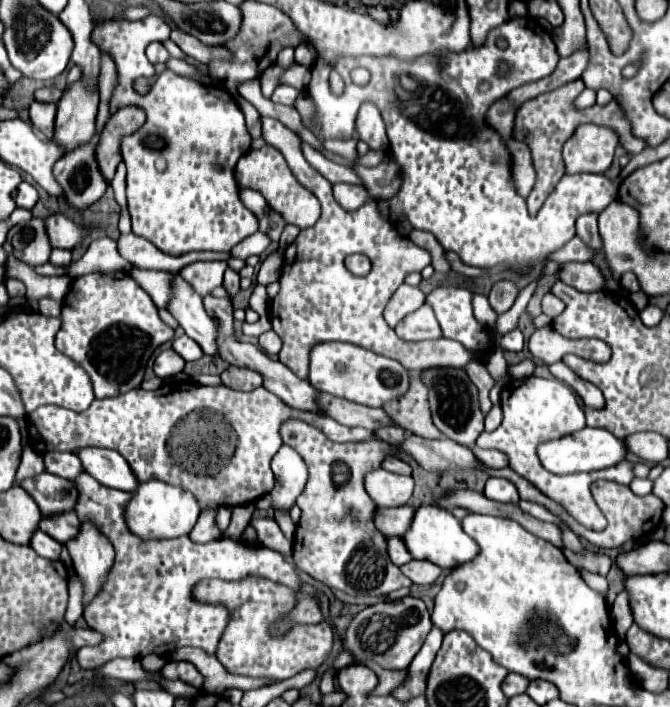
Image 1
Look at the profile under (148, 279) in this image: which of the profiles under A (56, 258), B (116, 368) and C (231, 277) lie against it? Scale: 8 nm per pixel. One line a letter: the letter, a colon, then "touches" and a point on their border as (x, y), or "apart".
A: apart
B: touches (143, 289)
C: apart

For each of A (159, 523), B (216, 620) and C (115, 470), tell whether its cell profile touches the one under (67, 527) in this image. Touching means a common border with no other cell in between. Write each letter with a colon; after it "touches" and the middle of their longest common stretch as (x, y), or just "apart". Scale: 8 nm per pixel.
A: apart
B: touches (77, 515)
C: apart

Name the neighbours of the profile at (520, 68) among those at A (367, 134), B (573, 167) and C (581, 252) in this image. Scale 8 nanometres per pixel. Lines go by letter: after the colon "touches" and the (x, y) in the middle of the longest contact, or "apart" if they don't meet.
A: touches (376, 107)
B: touches (584, 172)
C: touches (561, 247)

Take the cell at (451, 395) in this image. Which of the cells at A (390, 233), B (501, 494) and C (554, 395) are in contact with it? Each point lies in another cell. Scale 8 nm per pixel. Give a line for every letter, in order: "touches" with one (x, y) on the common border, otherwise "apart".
A: touches (442, 367)
B: apart
C: touches (477, 437)

